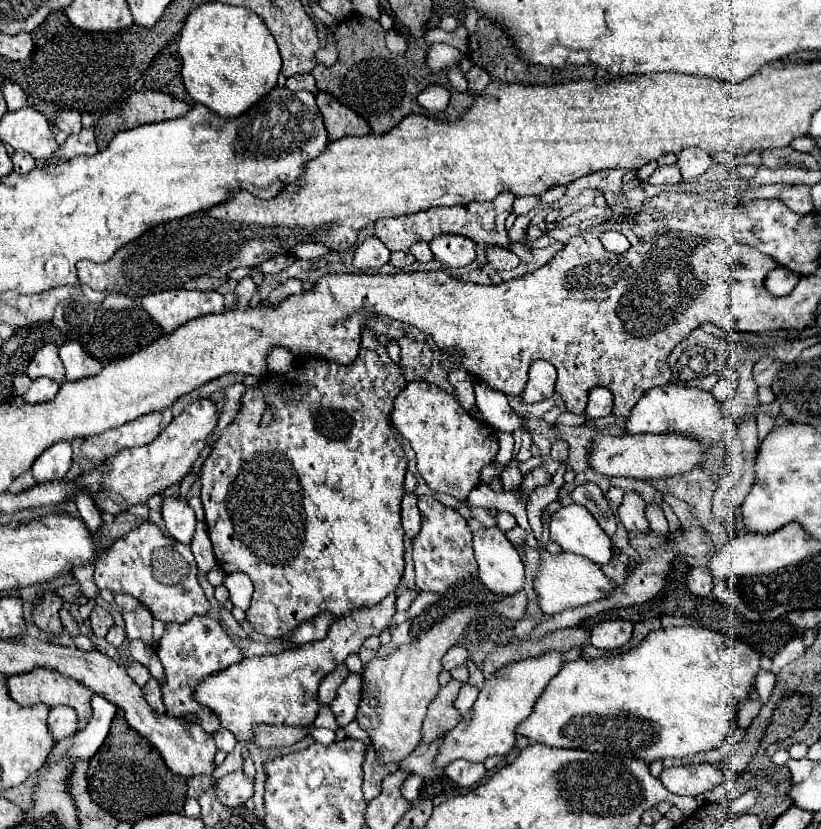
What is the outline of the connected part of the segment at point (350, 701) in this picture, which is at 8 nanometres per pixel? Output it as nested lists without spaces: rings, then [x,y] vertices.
[[[349,673],[349,677],[339,685],[335,699],[329,703],[339,727],[345,727],[355,719],[355,711],[361,699],[361,679],[355,673]]]

